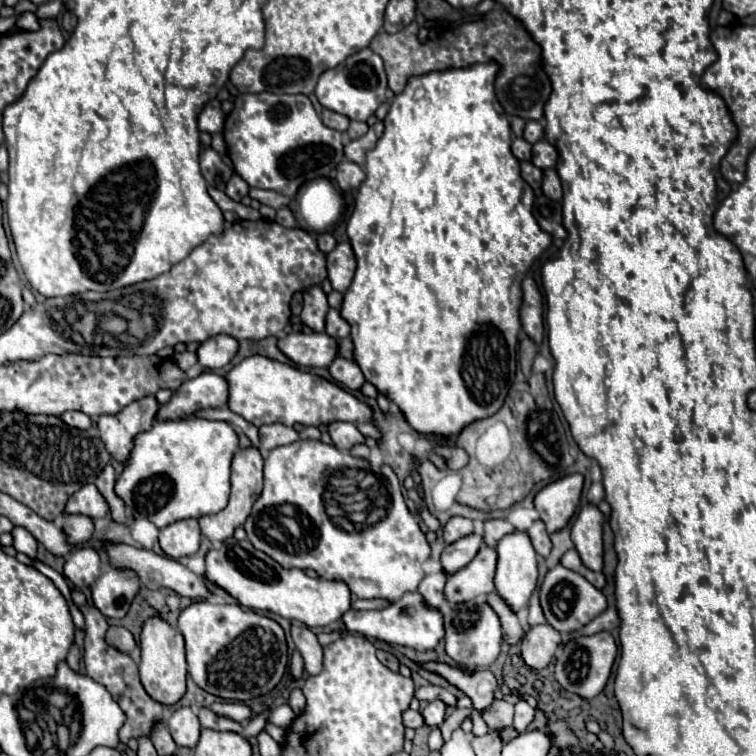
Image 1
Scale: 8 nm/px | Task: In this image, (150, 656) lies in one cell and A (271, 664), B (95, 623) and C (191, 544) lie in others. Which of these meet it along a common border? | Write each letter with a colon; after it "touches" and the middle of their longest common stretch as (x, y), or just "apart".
A: touches (184, 648)
B: touches (144, 687)
C: apart

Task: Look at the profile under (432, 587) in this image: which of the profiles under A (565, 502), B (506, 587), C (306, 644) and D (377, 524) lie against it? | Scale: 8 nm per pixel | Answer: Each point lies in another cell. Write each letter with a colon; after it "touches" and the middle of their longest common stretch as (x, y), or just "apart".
A: apart
B: apart
C: apart
D: touches (420, 581)

